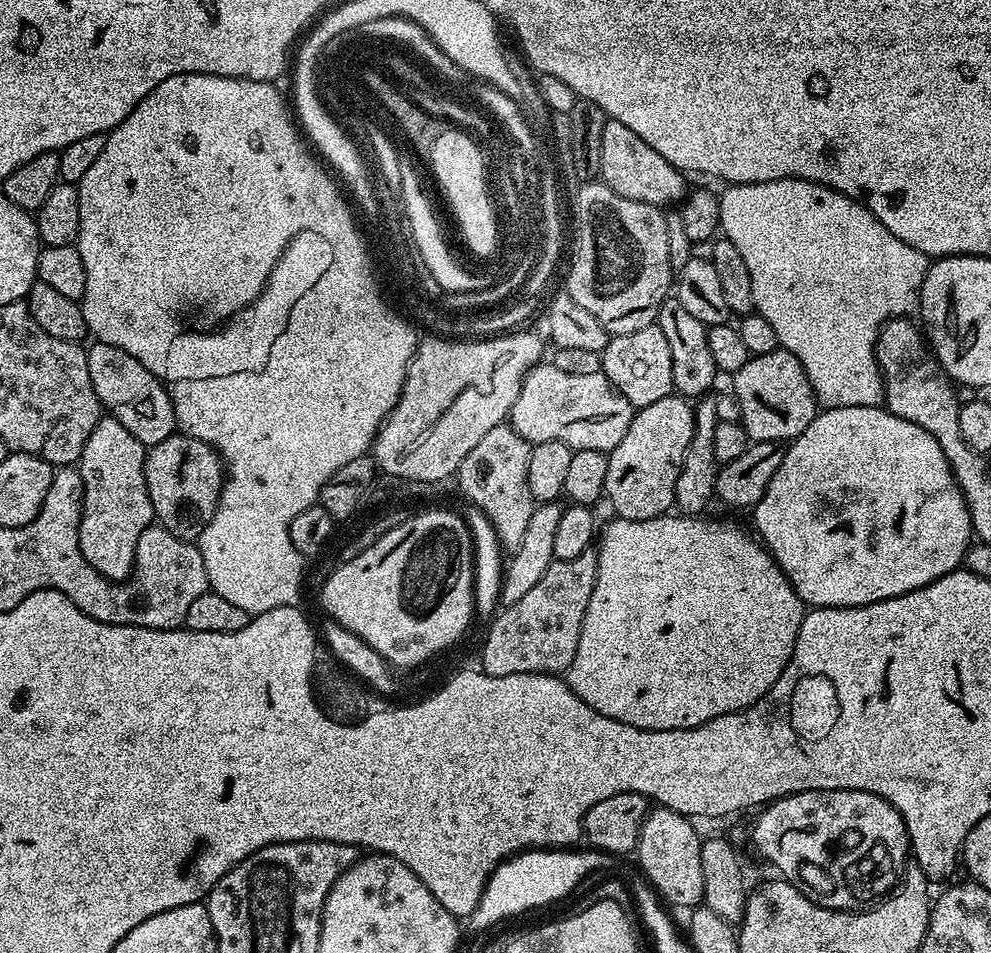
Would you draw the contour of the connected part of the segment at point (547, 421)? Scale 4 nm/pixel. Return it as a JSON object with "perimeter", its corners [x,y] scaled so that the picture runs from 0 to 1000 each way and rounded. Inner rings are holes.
{"perimeter":[[[546,380],[526,401],[515,445],[534,467],[562,462],[578,472],[586,470],[613,476],[628,464],[639,435],[636,421],[618,406],[608,389],[570,392],[555,380]]]}

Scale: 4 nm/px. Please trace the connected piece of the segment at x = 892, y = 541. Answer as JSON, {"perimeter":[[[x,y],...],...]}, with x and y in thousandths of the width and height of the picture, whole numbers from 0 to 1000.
{"perimeter":[[[854,426],[853,428],[831,428],[824,431],[823,437],[813,447],[808,458],[794,467],[789,485],[775,507],[770,523],[758,534],[758,553],[768,571],[783,588],[784,594],[793,602],[793,607],[801,615],[807,631],[816,639],[821,638],[873,638],[876,634],[884,634],[888,630],[897,630],[915,621],[926,619],[955,602],[966,599],[973,591],[973,583],[983,567],[977,529],[973,519],[961,503],[961,494],[942,460],[930,451],[922,443],[914,443],[914,439],[906,439],[895,428],[885,426]]]}

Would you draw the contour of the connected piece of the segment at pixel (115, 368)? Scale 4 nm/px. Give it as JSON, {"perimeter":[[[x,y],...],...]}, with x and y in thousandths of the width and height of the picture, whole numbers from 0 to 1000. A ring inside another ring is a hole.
{"perimeter":[[[94,360],[94,365],[88,366],[89,387],[91,388],[91,401],[95,405],[97,416],[106,429],[109,428],[112,435],[139,464],[146,468],[152,468],[163,464],[169,458],[179,452],[178,431],[174,425],[174,419],[170,416],[170,408],[157,398],[139,376],[127,371],[117,361]]]}

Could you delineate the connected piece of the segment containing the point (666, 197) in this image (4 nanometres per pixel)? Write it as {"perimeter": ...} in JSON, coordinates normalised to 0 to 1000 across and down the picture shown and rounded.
{"perimeter":[[[610,125],[609,127],[609,135],[605,142],[603,170],[605,171],[604,188],[616,199],[620,199],[620,204],[624,204],[628,208],[636,208],[640,212],[652,212],[663,216],[671,216],[670,214],[682,216],[689,211],[696,197],[696,194],[690,190],[693,189],[691,182],[680,175],[676,170],[672,170],[672,166],[668,166],[668,162],[664,162],[664,157],[656,157],[656,153],[652,153],[652,149],[648,149],[648,145],[644,145],[644,141],[640,141],[640,136],[628,132],[628,128],[623,126]]]}

